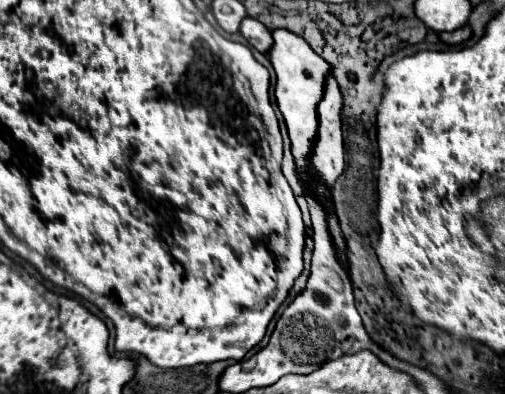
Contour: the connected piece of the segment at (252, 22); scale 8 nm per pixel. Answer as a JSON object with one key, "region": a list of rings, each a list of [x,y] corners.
{"region":[[[247,16],[247,18],[241,22],[239,32],[247,38],[247,42],[249,42],[251,46],[255,46],[255,48],[257,48],[259,52],[263,52],[263,54],[267,54],[267,50],[269,50],[271,44],[273,44],[271,32],[265,28],[265,24],[257,22],[257,20],[251,18],[251,16]]]}

